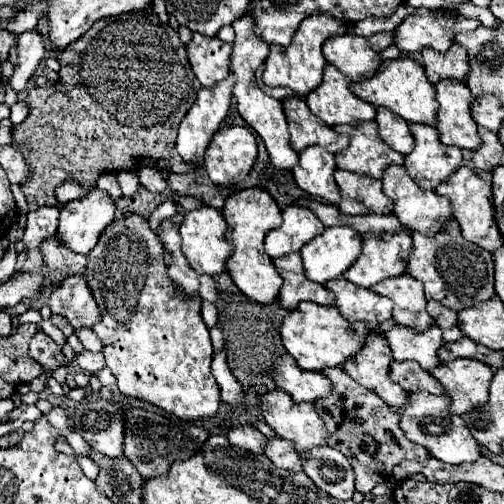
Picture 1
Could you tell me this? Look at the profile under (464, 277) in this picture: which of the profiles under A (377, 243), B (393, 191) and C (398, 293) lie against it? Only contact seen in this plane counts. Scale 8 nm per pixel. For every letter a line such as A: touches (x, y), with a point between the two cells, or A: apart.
A: touches (410, 253)
B: touches (432, 234)
C: touches (420, 282)

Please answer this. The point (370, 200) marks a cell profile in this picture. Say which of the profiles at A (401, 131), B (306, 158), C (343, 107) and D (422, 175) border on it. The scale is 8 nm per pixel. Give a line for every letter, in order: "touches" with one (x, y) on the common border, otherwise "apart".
A: apart
B: touches (338, 186)
C: apart
D: apart

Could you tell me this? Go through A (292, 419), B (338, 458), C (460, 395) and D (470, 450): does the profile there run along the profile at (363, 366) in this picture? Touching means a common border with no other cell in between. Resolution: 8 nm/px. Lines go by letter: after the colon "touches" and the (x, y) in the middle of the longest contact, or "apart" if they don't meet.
A: apart
B: apart
C: apart
D: touches (403, 406)

